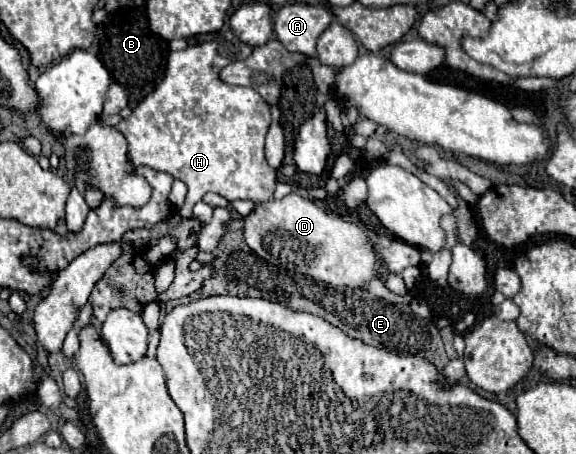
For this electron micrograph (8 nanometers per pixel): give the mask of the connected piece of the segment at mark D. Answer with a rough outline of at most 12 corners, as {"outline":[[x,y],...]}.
{"outline":[[299,195],[257,205],[243,239],[335,287],[375,275],[357,225]]}

